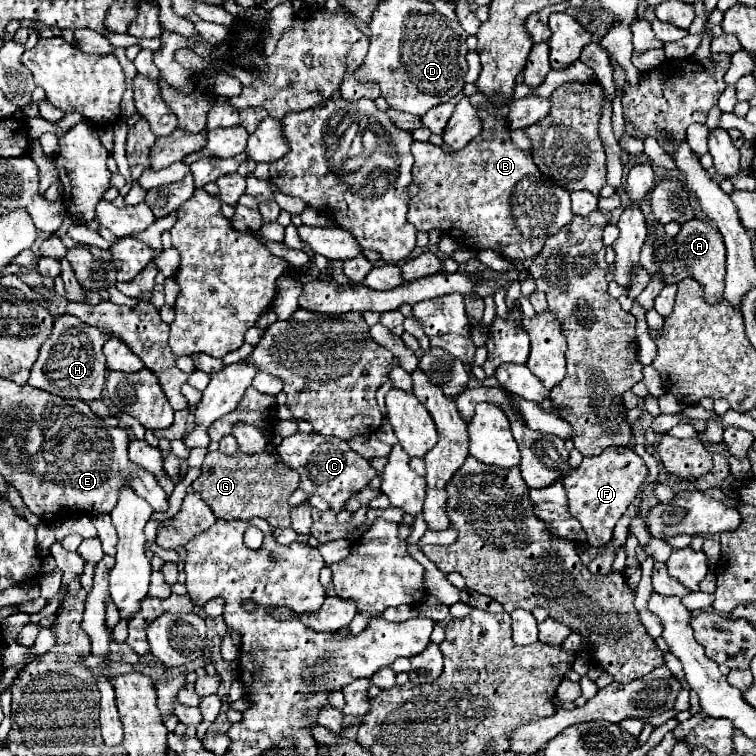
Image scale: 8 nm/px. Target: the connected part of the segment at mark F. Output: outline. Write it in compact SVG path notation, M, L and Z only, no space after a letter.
M611 448L599 456L583 458L583 462L563 480L567 490L569 512L581 522L589 536L589 546L601 548L613 538L613 528L629 504L635 500L639 486L647 478L645 462L631 448Z

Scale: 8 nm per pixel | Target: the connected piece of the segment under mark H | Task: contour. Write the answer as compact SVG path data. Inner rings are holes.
M61 316L55 320L53 336L49 336L45 348L41 348L41 358L33 366L29 384L45 392L57 394L61 398L77 398L83 402L101 400L105 386L105 356L103 344L109 336L99 328L83 324L75 316Z

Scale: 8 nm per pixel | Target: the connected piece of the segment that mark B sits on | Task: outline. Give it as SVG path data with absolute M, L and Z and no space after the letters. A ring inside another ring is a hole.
M477 108L477 114L483 122L483 130L461 152L449 154L429 142L413 142L411 152L415 164L411 172L413 184L419 186L419 194L409 200L407 220L421 232L437 228L471 250L491 248L509 260L535 258L541 252L547 236L553 236L553 232L559 232L571 220L573 214L569 192L539 172L539 168L533 164L531 152L523 152L511 142L511 130L505 118L493 116L485 108Z

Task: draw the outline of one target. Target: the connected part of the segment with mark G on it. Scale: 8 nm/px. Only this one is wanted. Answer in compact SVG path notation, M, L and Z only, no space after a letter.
M209 452L201 466L201 476L191 484L195 492L201 494L203 502L213 510L219 520L249 520L263 518L271 528L287 528L289 520L289 496L299 486L299 474L283 464L277 452L259 452L259 454L223 454Z

